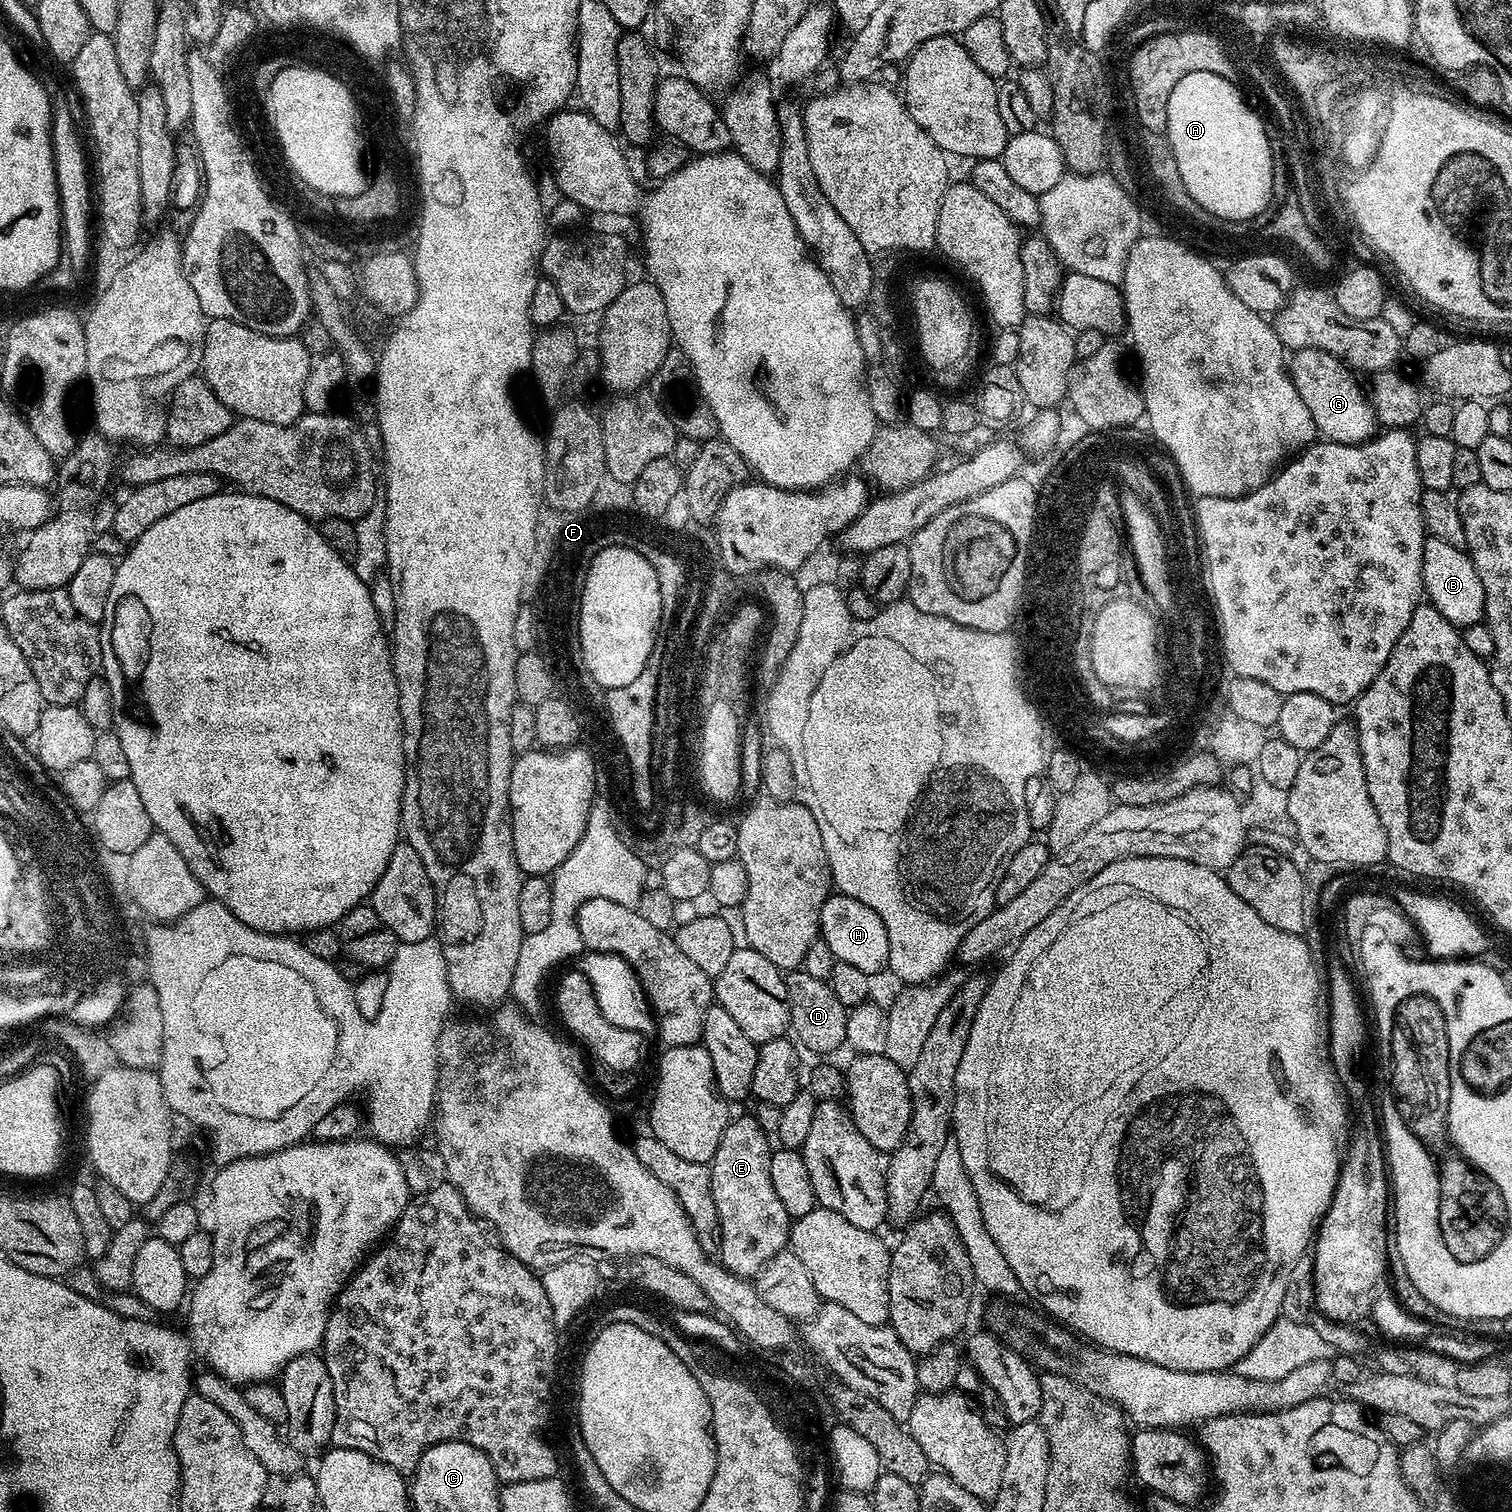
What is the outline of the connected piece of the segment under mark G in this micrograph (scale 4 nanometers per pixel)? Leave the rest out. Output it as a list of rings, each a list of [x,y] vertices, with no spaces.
[[[1298,348],[1290,356],[1290,375],[1302,402],[1306,402],[1306,410],[1310,410],[1310,418],[1314,418],[1317,433],[1325,441],[1333,444],[1363,444],[1375,437],[1378,432],[1376,411],[1372,408],[1369,393],[1359,384],[1357,373],[1347,364],[1317,348]]]

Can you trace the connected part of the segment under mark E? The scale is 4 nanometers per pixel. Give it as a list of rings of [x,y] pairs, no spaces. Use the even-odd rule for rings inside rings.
[[[735,1117],[729,1119],[710,1165],[714,1206],[718,1206],[720,1219],[718,1259],[735,1276],[755,1277],[766,1261],[790,1244],[790,1217],[770,1183],[773,1151],[763,1126],[754,1117]]]

